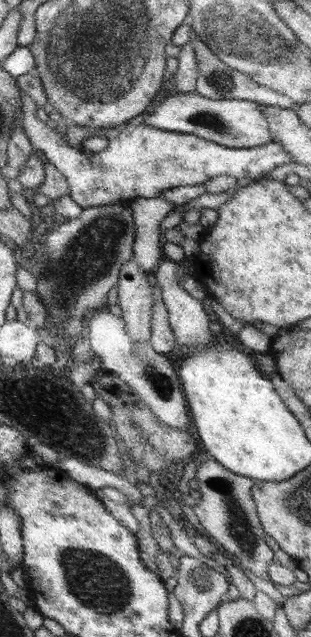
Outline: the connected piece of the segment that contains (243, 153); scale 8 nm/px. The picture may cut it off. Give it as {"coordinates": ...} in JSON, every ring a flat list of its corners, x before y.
{"coordinates":[[21,91,23,128,25,134,29,136,31,147,43,152,49,163,53,164,59,173,63,173,68,182,69,195,73,201,80,205,82,209,95,206,117,204,123,200,134,200,138,197,156,198,161,196,163,191,172,190,176,187,195,186,205,184,209,179,219,176,229,176,238,178,257,179,264,178,269,171,283,165,291,163,293,157,285,149,285,145,277,141,257,146,256,148,230,148,222,146,214,141,207,141,205,138,192,133,177,133,173,130,157,129,156,126,141,123,140,125,127,125,121,131,110,136,108,146,101,152,81,153,77,148,65,143,56,129,50,128,46,122,41,121,38,114,41,112,37,108,37,103,33,101,25,91]]}

